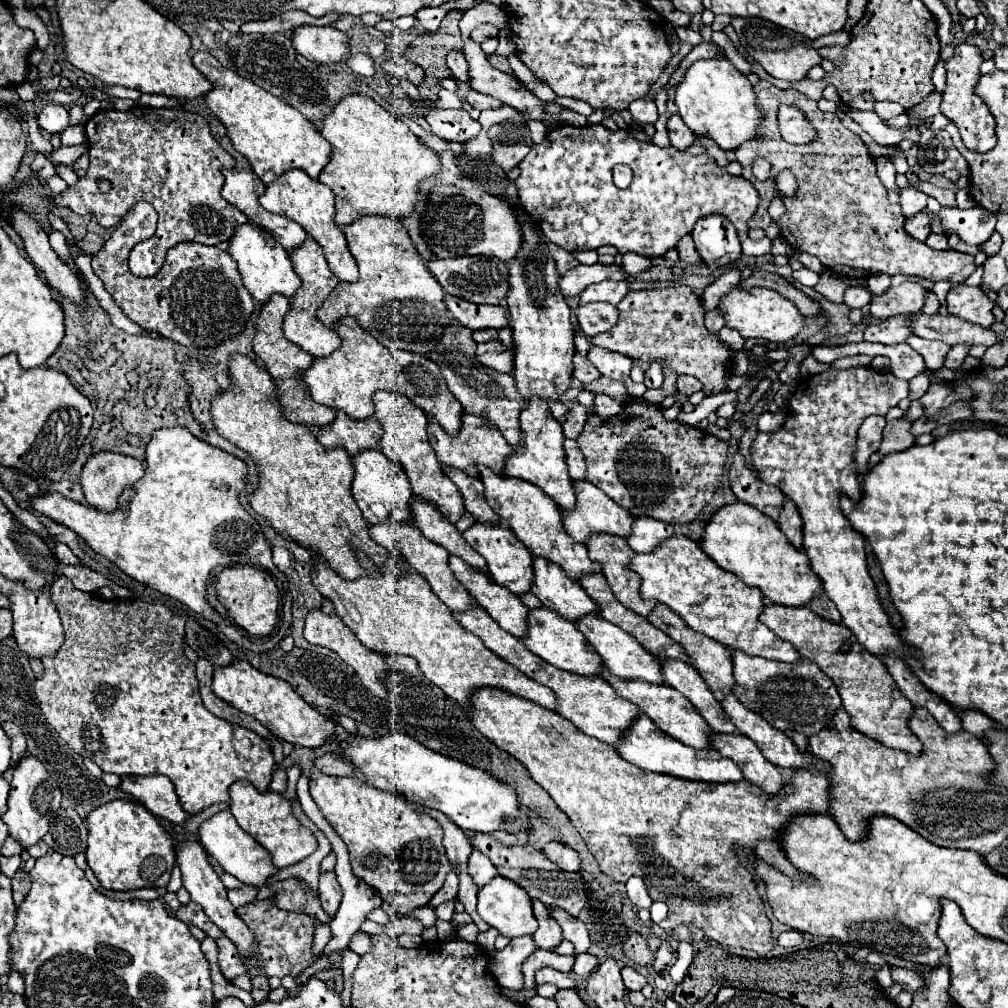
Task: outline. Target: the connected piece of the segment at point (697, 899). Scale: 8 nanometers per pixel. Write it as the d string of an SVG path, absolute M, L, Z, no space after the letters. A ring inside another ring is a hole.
M499 687L475 689L465 715L473 721L477 731L527 767L531 779L539 783L551 795L555 805L569 817L571 825L579 831L587 849L593 853L607 877L611 877L615 883L627 883L627 879L633 875L645 879L651 899L663 901L669 907L665 929L691 923L701 929L707 939L713 939L719 945L743 947L761 955L775 947L765 905L761 903L753 877L741 865L735 847L753 849L757 857L779 867L789 877L805 877L785 857L777 845L777 835L779 829L797 813L827 813L827 779L823 775L801 769L799 775L793 775L793 781L789 783L789 787L793 787L791 793L785 793L785 797L771 797L745 779L741 779L741 783L713 785L643 771L621 759L615 747L581 733L573 723L555 711L505 693ZM705 863L711 863L711 869L705 869Z

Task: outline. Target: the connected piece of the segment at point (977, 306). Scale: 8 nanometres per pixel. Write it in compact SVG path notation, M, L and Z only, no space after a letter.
M955 285L947 293L947 309L951 315L957 315L969 323L981 325L981 327L991 327L995 317L993 309L995 301L991 301L979 287L965 287L965 285Z

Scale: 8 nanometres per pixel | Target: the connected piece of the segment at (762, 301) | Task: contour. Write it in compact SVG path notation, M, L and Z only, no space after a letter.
M753 287L747 291L733 289L725 297L721 297L717 307L721 309L725 327L739 331L743 339L765 339L771 343L785 343L805 327L803 315L791 301L781 297L777 291L763 287Z

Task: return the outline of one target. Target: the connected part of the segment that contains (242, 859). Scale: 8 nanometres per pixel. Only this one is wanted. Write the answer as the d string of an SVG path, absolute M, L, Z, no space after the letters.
M221 811L221 813L213 815L211 819L207 819L205 823L201 823L199 837L201 837L201 843L205 845L205 849L219 861L223 871L231 873L233 877L237 877L245 885L259 889L279 871L273 865L271 855L249 833L245 833L241 827L237 827L235 817L229 811Z

